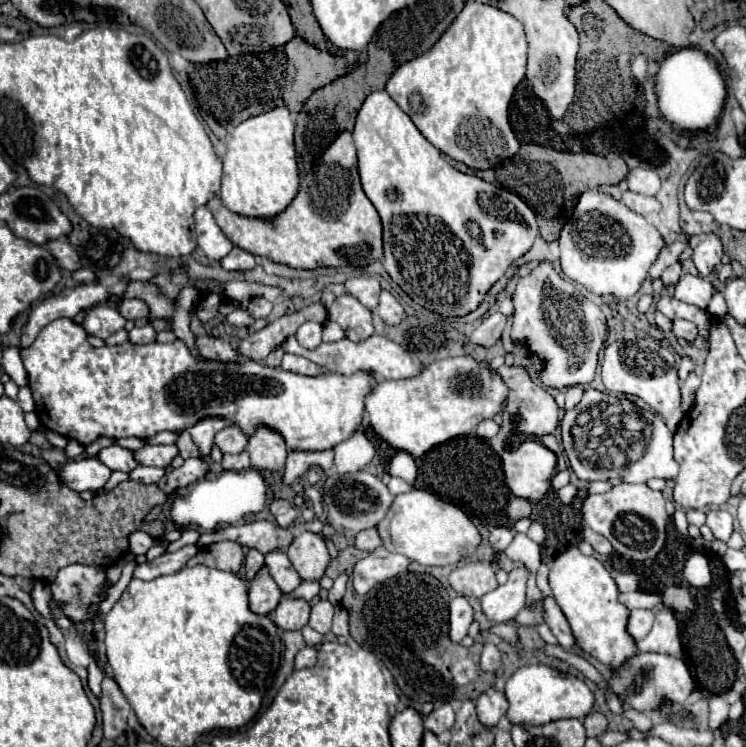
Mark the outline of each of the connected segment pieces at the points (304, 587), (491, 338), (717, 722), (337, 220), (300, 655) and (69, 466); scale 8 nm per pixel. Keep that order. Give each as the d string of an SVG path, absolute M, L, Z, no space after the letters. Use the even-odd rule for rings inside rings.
M301 582L291 594L285 594L285 598L301 598L301 600L313 600L319 594L319 582Z
M491 314L485 316L481 320L481 324L473 330L473 334L469 336L469 342L475 346L483 346L483 348L491 348L499 342L501 332L505 328L505 316L501 314Z
M713 696L709 704L709 728L713 730L721 728L727 722L727 712L729 712L729 704L721 696Z
M349 132L339 134L339 138L327 148L321 160L301 180L297 198L277 218L259 220L239 216L227 210L219 198L213 198L207 206L223 234L235 246L289 268L313 270L321 266L369 266L383 256L381 218L361 188L355 142Z
M303 648L301 652L297 652L297 656L295 656L295 668L297 670L301 670L301 668L309 668L309 666L313 666L317 662L317 650L315 648Z
M83 458L59 466L57 476L63 484L67 484L75 492L85 492L85 490L99 492L109 480L111 470L105 464L97 462L97 458Z

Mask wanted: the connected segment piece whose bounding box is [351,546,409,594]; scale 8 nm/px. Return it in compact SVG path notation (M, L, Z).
M379 546L371 554L367 554L363 560L359 560L353 568L351 580L353 590L357 594L367 594L375 584L385 582L401 572L405 572L409 566L409 560L401 554L393 554Z

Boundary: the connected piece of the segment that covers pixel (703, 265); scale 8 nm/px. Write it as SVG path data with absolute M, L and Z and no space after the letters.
M715 234L703 236L693 250L693 262L701 276L709 276L713 268L721 264L721 256L723 256L723 244Z

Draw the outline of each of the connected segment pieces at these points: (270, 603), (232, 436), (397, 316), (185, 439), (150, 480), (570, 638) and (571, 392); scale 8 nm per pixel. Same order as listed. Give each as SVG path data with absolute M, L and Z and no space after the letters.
M265 566L257 572L257 576L253 578L253 582L249 582L249 608L255 614L267 616L269 612L273 612L281 600L281 590L279 586L273 582L273 578L269 578L269 572L265 570Z
M225 426L217 436L215 444L221 448L223 454L239 454L247 446L247 436L237 430L237 426Z
M387 290L381 292L381 298L379 298L379 308L377 308L381 320L387 324L387 326L397 326L405 320L405 312L401 308L401 304L397 302L395 296L391 296Z
M187 430L179 434L179 438L177 438L175 446L179 448L179 454L181 454L185 460L187 460L187 458L197 456L197 446L193 446L193 440L189 438L189 432L187 432Z
M137 466L135 470L129 472L129 478L141 484L155 484L165 476L163 468L155 468L155 466Z
M545 598L543 606L545 606L545 622L553 630L553 634L557 636L561 648L569 650L571 646L575 646L575 636L571 632L571 626L569 626L567 618L563 616L561 608L557 606L557 602L553 598Z
M571 386L567 392L567 402L565 402L565 408L567 410L571 410L571 408L575 408L577 404L579 404L579 400L581 400L581 394L583 394L583 388L581 386Z

